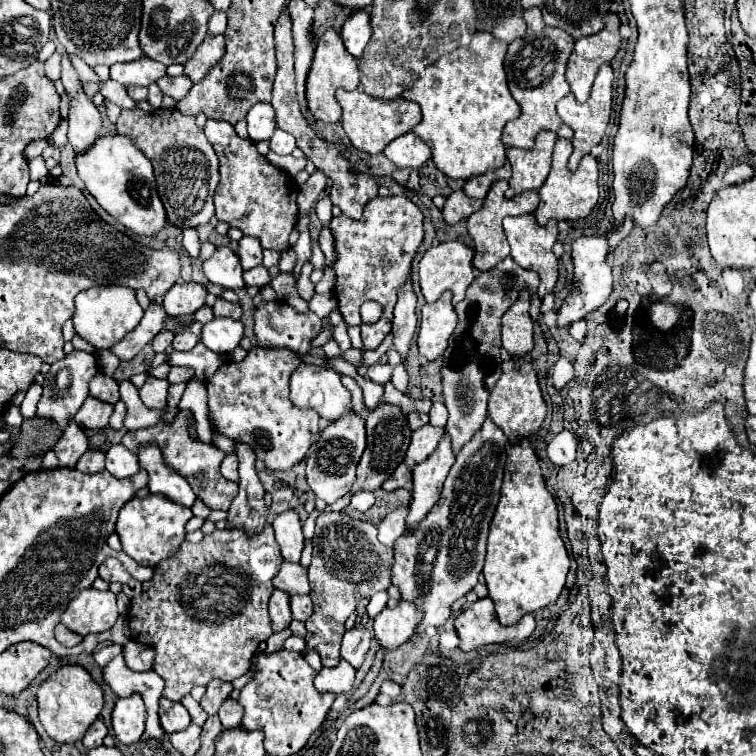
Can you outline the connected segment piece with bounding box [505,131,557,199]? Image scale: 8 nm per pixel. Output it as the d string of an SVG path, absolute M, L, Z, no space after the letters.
M541 131L535 137L535 145L531 149L519 149L519 147L505 149L505 155L513 167L509 189L505 193L507 199L511 199L521 191L541 189L551 169L551 153L553 153L555 141L557 141L557 135L553 131Z

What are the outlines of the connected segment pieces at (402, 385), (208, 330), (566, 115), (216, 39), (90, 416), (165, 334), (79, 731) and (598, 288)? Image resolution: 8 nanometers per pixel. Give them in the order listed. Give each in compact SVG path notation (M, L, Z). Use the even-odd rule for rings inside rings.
M402 363L398 364L394 369L392 373L392 379L391 382L396 383L395 386L398 390L401 392L405 392L407 389L409 377L407 375L407 372L404 368L404 365Z
M217 317L211 323L205 323L201 329L201 343L207 349L221 355L231 353L235 347L239 347L241 337L243 337L243 323L227 317Z
M603 65L595 77L595 83L593 83L593 89L591 89L591 97L587 99L587 103L577 103L573 95L565 95L559 103L557 103L557 113L559 117L573 129L573 153L569 157L569 169L577 169L579 161L583 159L583 155L587 155L603 137L605 133L605 127L609 123L609 117L611 117L611 105L613 105L613 81L615 81L615 75L611 71L609 65Z
M207 35L203 43L197 47L195 55L185 63L185 75L197 83L201 81L209 69L223 57L225 53L225 37L223 35Z
M87 397L83 407L75 413L75 421L83 429L105 429L109 425L109 417L113 413L113 405L107 405L95 397Z
M163 329L163 331L161 331L161 333L151 341L151 347L153 347L155 353L163 353L163 351L171 345L171 341L173 341L173 333Z
M65 665L41 683L37 691L37 703L39 721L45 727L47 735L57 743L75 743L83 739L89 725L101 715L105 699L101 685L81 665Z
M579 237L571 243L571 261L573 261L573 293L569 293L557 311L557 327L567 327L575 321L585 319L597 307L601 307L613 291L611 267L607 265L609 237Z

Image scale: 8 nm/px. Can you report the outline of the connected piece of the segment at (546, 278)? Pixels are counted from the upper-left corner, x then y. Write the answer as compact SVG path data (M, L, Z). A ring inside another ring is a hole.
M519 215L519 217L505 217L503 219L505 225L505 237L511 245L511 257L517 265L521 265L523 269L531 269L535 273L539 273L541 277L541 285L539 285L539 297L545 297L547 293L553 291L555 283L557 283L557 257L553 255L553 245L557 241L557 221L549 221L545 227L537 225L535 215Z

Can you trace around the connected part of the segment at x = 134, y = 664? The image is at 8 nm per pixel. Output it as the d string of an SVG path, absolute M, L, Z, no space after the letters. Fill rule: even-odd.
M129 641L125 645L125 665L131 671L149 671L153 665L155 651L151 647L139 645L137 641Z

